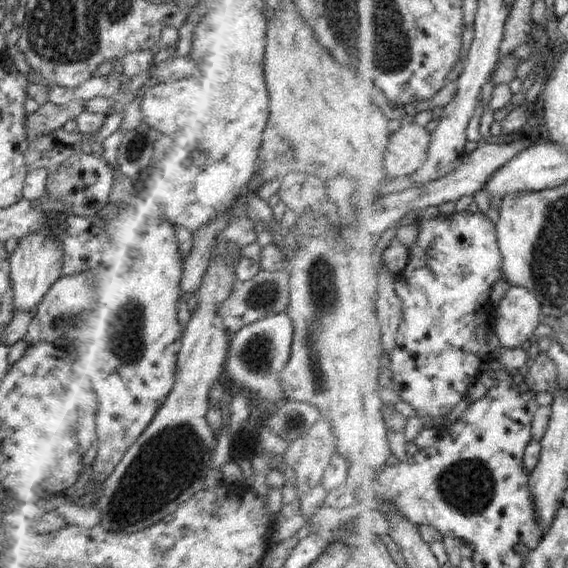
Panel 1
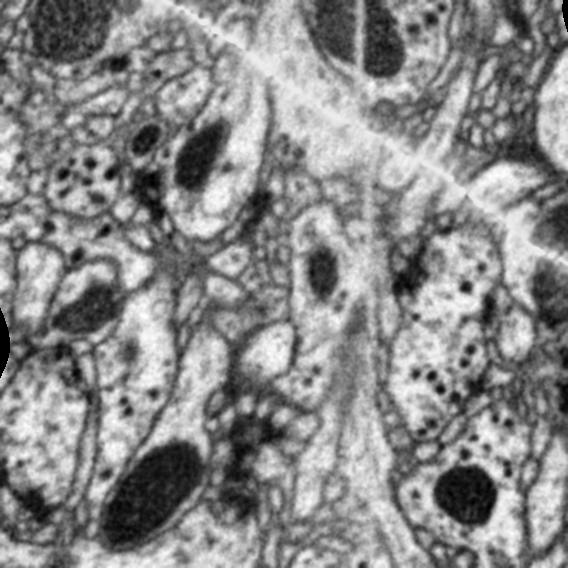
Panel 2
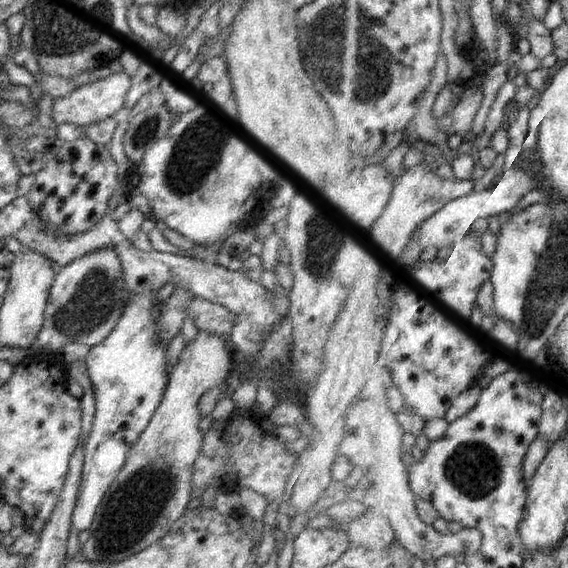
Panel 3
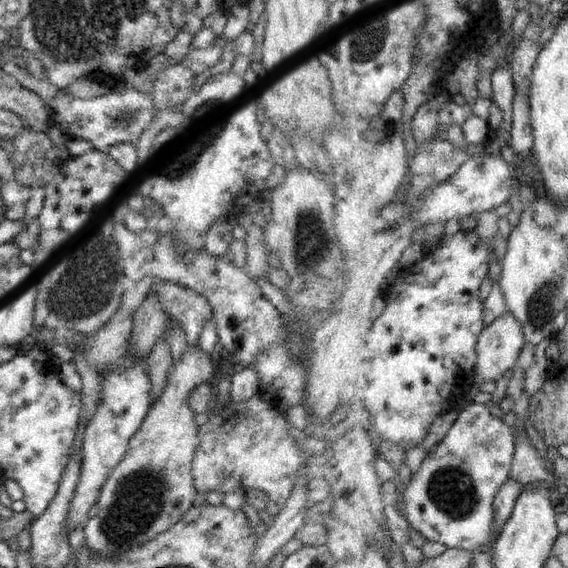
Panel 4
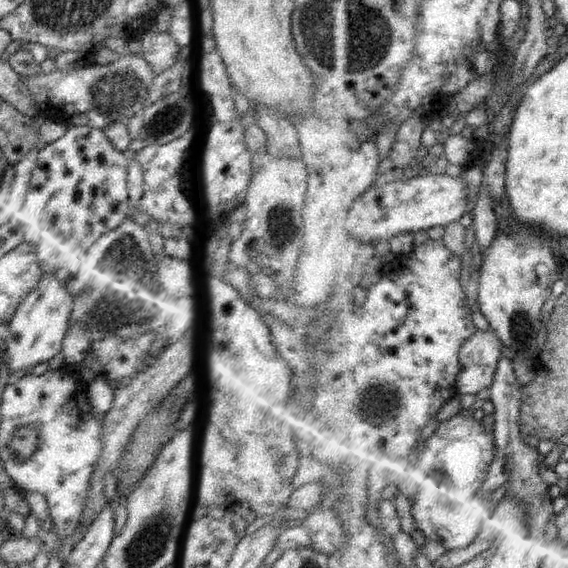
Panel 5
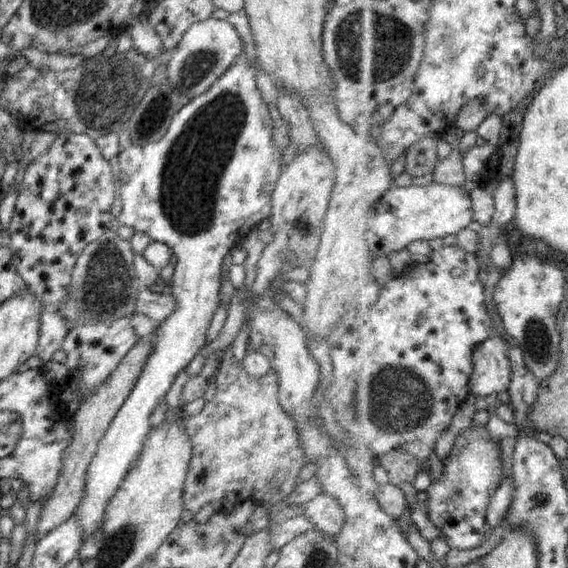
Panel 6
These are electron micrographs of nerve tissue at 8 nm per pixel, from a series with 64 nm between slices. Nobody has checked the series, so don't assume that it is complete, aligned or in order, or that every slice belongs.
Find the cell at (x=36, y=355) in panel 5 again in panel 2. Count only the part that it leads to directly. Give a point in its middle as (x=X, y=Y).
(x=40, y=269)

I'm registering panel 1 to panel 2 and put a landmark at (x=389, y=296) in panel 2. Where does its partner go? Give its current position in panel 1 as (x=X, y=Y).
(x=386, y=288)

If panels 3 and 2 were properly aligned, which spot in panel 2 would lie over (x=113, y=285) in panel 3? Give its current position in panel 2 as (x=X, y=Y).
(x=119, y=284)

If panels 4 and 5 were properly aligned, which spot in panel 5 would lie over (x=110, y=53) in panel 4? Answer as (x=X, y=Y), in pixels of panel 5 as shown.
(x=101, y=33)

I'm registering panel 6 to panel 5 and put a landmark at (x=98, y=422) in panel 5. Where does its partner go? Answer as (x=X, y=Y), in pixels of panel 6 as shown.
(x=71, y=414)

